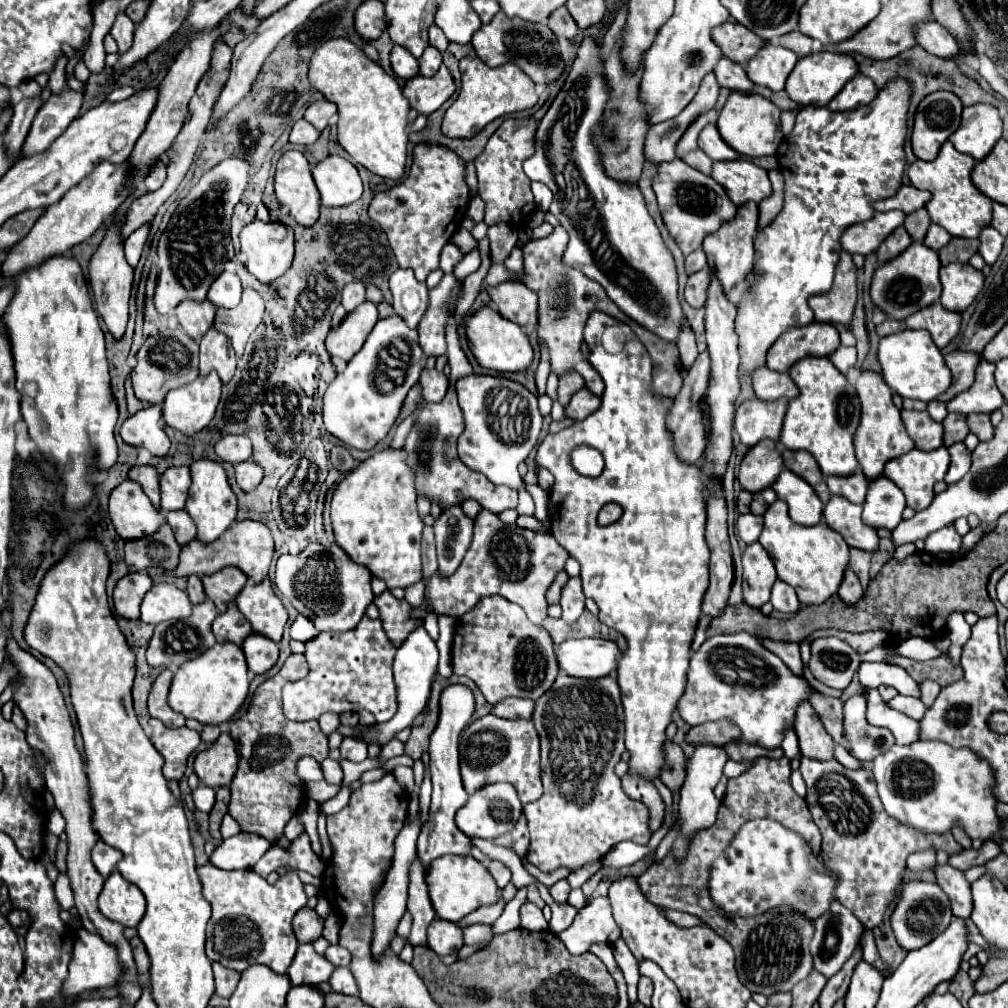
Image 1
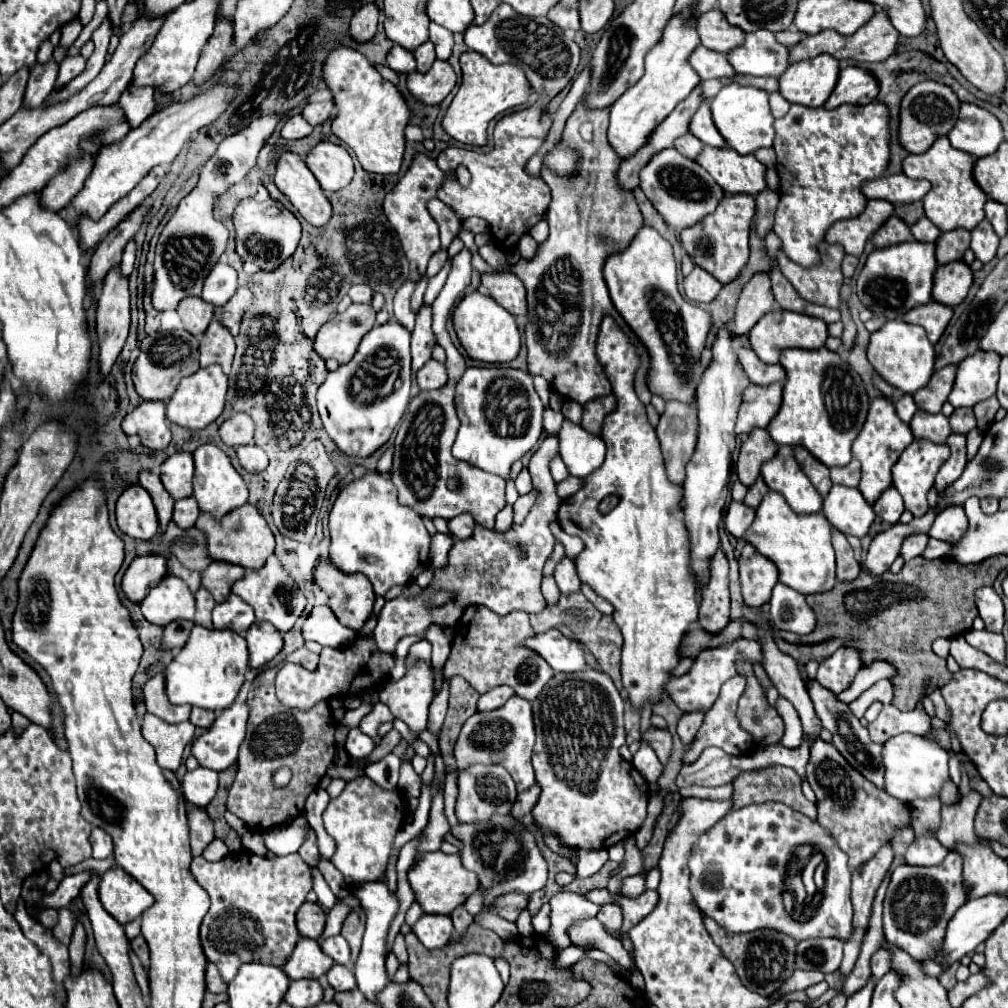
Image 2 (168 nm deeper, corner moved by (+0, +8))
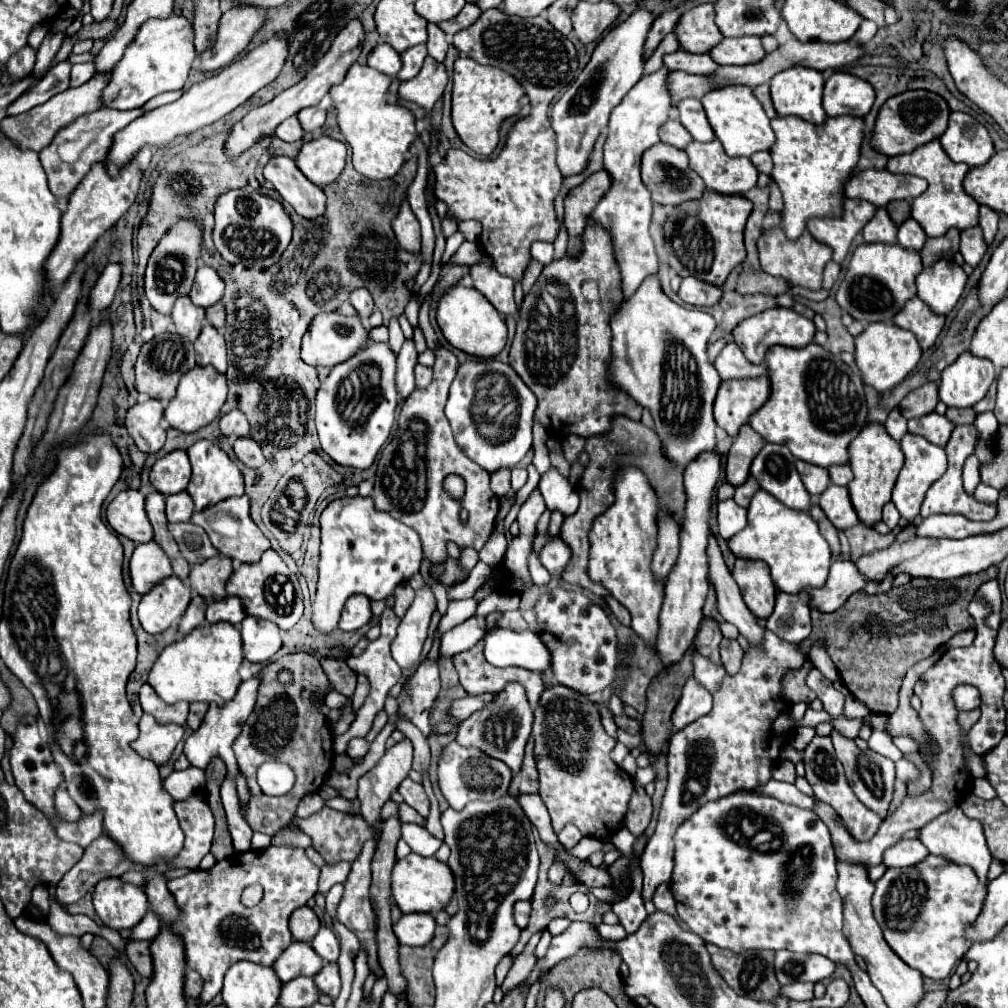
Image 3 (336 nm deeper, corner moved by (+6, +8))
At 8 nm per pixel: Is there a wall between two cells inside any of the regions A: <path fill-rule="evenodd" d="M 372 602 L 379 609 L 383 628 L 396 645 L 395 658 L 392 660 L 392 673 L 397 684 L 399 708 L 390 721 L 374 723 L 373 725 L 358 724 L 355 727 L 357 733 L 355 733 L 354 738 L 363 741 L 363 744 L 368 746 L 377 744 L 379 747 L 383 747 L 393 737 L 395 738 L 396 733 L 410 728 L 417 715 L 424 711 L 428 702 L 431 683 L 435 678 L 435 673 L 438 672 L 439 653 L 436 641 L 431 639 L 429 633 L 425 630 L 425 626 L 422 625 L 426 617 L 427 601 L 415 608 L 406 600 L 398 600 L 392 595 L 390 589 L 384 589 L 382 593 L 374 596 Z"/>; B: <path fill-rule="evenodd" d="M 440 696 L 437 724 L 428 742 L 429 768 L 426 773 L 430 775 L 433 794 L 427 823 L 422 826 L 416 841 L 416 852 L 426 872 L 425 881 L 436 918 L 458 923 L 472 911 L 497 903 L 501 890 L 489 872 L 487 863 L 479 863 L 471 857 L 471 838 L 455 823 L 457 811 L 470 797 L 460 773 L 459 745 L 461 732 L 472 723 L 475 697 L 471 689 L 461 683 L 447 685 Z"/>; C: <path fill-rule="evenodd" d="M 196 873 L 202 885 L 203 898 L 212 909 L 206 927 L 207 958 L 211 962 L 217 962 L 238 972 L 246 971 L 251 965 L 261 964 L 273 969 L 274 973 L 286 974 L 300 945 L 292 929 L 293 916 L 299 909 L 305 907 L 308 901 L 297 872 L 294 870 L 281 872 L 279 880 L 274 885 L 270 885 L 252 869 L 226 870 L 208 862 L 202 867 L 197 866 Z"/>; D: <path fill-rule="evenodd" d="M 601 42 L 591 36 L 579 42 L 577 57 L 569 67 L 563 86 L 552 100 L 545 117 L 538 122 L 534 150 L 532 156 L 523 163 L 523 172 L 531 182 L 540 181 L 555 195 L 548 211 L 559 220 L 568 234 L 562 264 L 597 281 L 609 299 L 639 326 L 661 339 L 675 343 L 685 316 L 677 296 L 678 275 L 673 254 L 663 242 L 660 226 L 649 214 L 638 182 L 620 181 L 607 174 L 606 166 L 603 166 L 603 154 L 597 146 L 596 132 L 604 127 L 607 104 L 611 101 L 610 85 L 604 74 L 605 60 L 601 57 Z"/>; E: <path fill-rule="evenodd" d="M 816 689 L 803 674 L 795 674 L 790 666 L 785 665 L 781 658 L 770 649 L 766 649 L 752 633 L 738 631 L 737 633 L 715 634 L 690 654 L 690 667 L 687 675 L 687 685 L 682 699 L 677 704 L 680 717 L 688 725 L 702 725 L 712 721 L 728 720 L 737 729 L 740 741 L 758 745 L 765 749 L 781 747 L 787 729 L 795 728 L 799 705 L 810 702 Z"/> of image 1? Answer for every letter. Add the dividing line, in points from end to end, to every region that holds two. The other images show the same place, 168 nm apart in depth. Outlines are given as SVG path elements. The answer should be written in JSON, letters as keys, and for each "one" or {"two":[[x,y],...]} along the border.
{"A":{"two":[[421,625],[418,624],[397,648]]},"B":{"two":[[470,854],[443,854],[430,863],[427,871]]},"C":"one","D":"one","E":"one"}

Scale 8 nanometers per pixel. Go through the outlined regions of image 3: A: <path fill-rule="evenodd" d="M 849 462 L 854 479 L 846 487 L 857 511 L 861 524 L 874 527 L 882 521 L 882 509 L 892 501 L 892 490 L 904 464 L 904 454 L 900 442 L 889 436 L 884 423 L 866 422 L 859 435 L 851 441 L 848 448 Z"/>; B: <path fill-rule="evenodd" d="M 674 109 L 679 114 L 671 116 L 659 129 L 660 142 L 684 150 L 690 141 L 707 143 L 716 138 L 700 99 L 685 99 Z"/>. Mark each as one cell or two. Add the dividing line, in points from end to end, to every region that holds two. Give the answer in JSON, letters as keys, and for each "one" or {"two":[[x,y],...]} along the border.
{"A":"one","B":{"two":[[676,116],[684,128],[694,139]]}}

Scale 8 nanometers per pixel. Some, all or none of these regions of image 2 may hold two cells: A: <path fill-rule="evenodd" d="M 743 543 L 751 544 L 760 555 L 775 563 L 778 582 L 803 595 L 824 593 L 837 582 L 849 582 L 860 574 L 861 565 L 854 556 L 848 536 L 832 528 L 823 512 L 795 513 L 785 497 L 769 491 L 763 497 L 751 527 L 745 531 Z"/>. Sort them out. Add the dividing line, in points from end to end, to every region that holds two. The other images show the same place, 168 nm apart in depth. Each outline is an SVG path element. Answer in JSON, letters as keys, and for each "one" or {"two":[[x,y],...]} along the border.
{"A":{"two":[[832,528],[830,530],[831,544],[835,556],[835,578],[838,581]]}}

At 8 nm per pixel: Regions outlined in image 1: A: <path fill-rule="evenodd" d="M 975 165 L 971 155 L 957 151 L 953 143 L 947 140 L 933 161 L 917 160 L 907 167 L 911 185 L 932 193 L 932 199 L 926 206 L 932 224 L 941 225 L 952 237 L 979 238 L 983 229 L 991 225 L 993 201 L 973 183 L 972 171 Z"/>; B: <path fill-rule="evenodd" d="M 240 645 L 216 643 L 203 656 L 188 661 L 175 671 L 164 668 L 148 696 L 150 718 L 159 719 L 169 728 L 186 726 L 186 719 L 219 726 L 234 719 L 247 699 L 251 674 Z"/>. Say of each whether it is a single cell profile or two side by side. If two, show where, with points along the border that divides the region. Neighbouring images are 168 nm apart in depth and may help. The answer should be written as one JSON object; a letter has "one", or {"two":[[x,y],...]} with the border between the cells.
{"A":"one","B":{"two":[[175,671],[170,682],[167,701],[176,712],[180,712],[186,718]]}}

